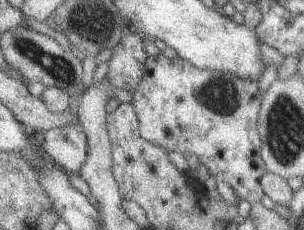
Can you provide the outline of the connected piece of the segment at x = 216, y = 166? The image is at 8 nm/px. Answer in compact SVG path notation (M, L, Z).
M161 52L153 58L147 58L145 60L145 72L143 72L143 78L141 82L137 84L135 90L131 90L131 106L135 110L135 116L139 120L139 136L145 140L145 142L151 142L167 152L175 150L179 154L183 154L185 158L187 156L197 156L197 164L203 164L209 168L209 176L215 180L215 182L227 182L229 188L233 190L233 194L239 198L239 200L245 200L249 204L253 202L259 202L261 196L263 196L263 190L259 186L259 178L267 172L265 164L263 164L263 158L261 158L261 136L257 134L257 118L259 118L259 108L261 108L261 94L259 94L259 88L257 88L257 80L243 80L243 78L237 78L235 74L219 74L215 70L199 70L195 66L191 66L187 60L181 60L181 58L165 58L161 56Z

